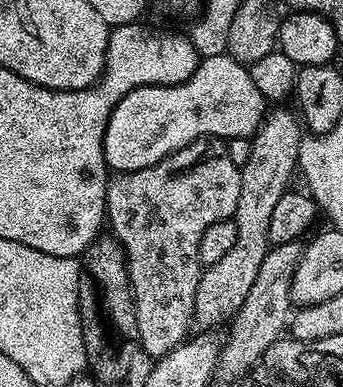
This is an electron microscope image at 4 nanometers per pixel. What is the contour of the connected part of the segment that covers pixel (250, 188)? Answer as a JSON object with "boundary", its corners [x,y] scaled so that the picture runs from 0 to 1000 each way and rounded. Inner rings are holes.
{"boundary":[[[793,276],[770,295],[770,310],[746,333],[746,344],[729,357],[729,403],[717,408],[717,421],[700,429],[700,491],[694,494],[694,535],[688,537],[688,615],[682,638],[636,669],[636,680],[603,687],[583,708],[577,752],[571,755],[571,804],[566,829],[583,845],[618,845],[606,840],[641,840],[673,832],[685,809],[717,783],[717,762],[729,762],[729,739],[741,731],[741,718],[752,711],[752,690],[764,690],[764,669],[784,649],[787,625],[787,563],[799,548],[799,535],[810,514],[822,514],[828,499],[843,496],[851,468],[851,444],[860,450],[869,437],[869,380],[880,351],[880,323],[866,295],[848,279],[810,282],[822,276]]]}

